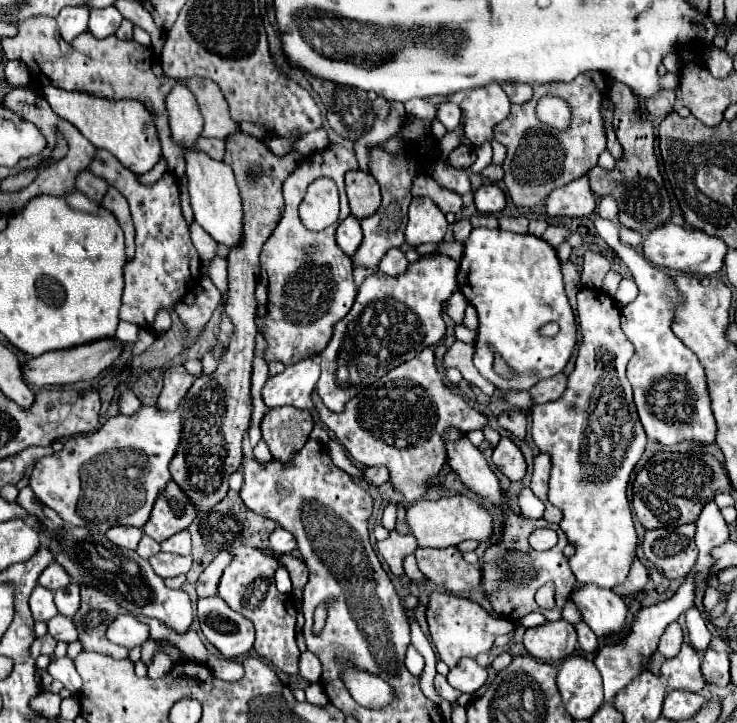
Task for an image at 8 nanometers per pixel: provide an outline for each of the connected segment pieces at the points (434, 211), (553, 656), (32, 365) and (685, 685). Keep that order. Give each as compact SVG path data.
M412 198L408 210L408 226L406 226L406 244L416 248L426 242L442 242L448 230L444 214L430 198Z
M566 620L546 622L524 632L524 646L528 654L538 660L546 660L548 664L554 664L570 656L576 650L576 644L576 630Z
M104 338L104 340L94 340L82 346L74 346L74 348L66 348L66 350L54 350L54 352L46 352L38 358L32 358L22 374L24 380L36 388L44 388L44 386L52 386L52 384L74 384L74 382L88 382L92 378L96 378L100 372L108 370L122 354L124 350L124 342L118 338Z
M685 643L678 655L663 663L660 672L660 676L672 690L700 692L706 684L704 676L700 674L700 654Z

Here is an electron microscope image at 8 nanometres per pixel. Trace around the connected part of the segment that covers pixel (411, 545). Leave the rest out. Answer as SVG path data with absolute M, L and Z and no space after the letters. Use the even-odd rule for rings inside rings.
M390 530L390 536L386 540L380 540L378 542L378 550L382 554L382 558L386 560L386 564L390 566L390 570L396 574L396 576L402 576L404 570L402 570L402 562L408 554L412 554L416 550L416 538L412 536L404 536L404 534L398 534L398 530Z

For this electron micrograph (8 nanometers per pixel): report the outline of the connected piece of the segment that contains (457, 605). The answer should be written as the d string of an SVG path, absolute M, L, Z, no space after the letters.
M432 594L426 608L426 622L430 626L432 644L438 650L438 656L442 662L446 662L450 668L458 664L460 658L476 658L482 652L488 652L494 646L496 636L510 634L514 630L514 622L504 618L492 618L480 604L456 596L456 594Z

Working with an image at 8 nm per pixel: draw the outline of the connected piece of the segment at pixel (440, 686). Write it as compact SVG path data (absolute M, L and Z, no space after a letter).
M436 674L434 686L436 686L436 692L438 692L444 700L448 700L448 702L456 702L458 696L460 696L460 692L458 692L456 688L452 688L452 686L446 682L446 676L442 676L442 674Z

